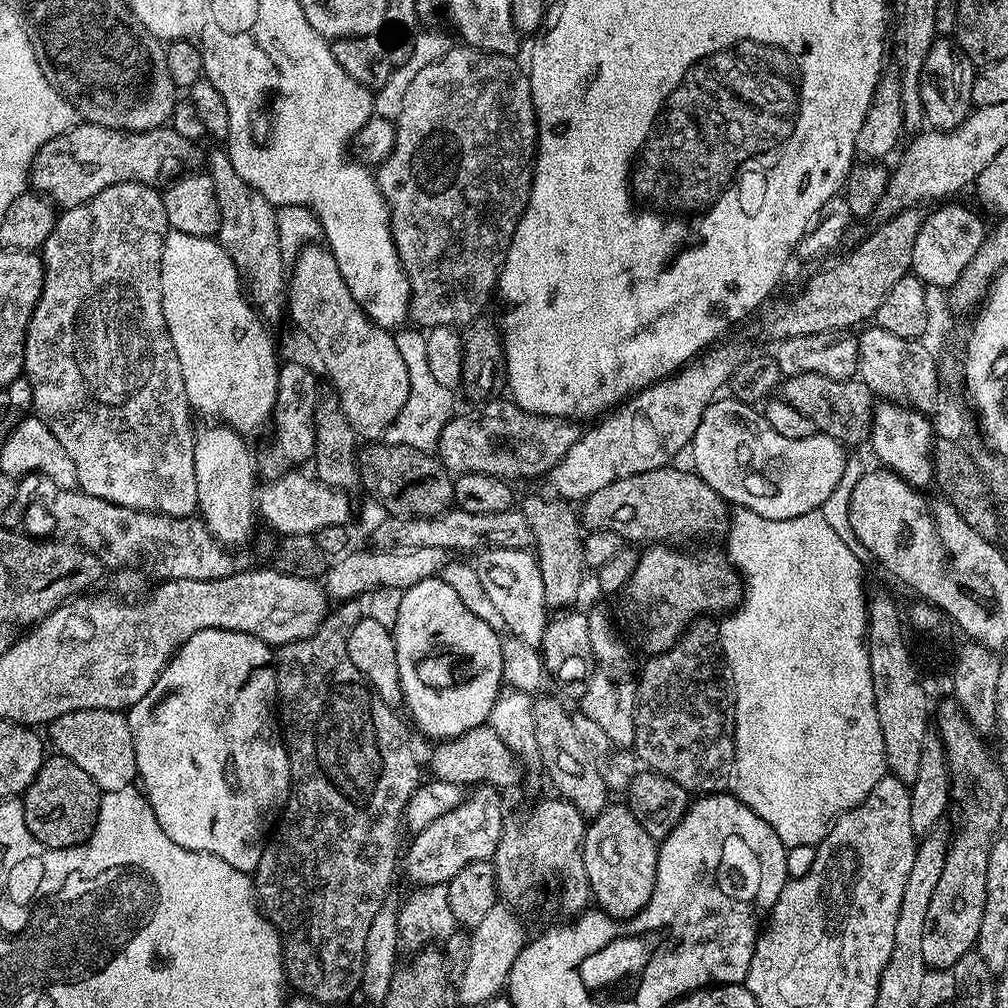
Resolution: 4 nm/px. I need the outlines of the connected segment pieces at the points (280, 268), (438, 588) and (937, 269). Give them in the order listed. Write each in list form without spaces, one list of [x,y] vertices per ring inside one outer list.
[[[216,146],[213,152],[207,153],[206,171],[214,182],[214,194],[220,207],[220,245],[230,254],[252,307],[265,321],[285,319],[286,261],[278,242],[276,208],[234,170],[234,162],[230,162],[223,147]]]
[[[431,576],[422,582],[418,582],[414,586],[404,589],[402,610],[399,611],[399,618],[394,630],[394,635],[396,637],[396,653],[398,654],[399,660],[399,678],[403,682],[403,694],[405,697],[402,702],[403,707],[408,707],[408,712],[412,715],[413,722],[432,739],[432,742],[455,740],[457,736],[462,736],[470,730],[489,723],[492,707],[497,698],[500,697],[502,685],[504,684],[504,646],[502,636],[497,629],[486,626],[486,622],[482,622],[476,614],[470,614],[470,610],[468,610],[465,603],[462,602],[462,598],[458,598],[457,592],[454,591],[444,579],[440,576]]]
[[[948,202],[937,212],[927,215],[923,226],[918,232],[918,238],[914,242],[914,258],[912,259],[912,272],[924,281],[925,285],[933,289],[951,289],[962,277],[966,266],[978,254],[986,235],[986,226],[980,221],[979,216],[960,204]]]

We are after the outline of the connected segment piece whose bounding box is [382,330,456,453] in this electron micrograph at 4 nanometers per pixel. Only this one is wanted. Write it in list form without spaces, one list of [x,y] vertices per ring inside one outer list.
[[[418,330],[412,333],[404,331],[397,333],[396,344],[410,374],[411,392],[407,396],[405,406],[399,411],[398,418],[384,431],[382,440],[388,446],[406,445],[431,453],[439,447],[443,430],[456,414],[456,394],[453,389],[439,385],[430,373],[429,362],[426,361],[425,335]]]

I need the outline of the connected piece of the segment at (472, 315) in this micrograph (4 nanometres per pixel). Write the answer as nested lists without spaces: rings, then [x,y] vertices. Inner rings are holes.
[[[467,46],[449,47],[448,52],[440,60],[418,72],[414,82],[407,87],[406,96],[402,101],[401,113],[394,120],[396,141],[390,155],[375,169],[374,175],[380,193],[388,204],[392,237],[398,250],[400,265],[408,279],[412,291],[410,316],[417,320],[424,330],[433,328],[463,329],[474,320],[481,319],[488,299],[493,299],[496,283],[500,280],[500,271],[504,268],[504,259],[510,250],[510,242],[514,238],[514,230],[518,230],[518,222],[528,208],[528,199],[532,189],[532,173],[536,162],[536,111],[532,101],[532,91],[527,71],[519,64],[519,59],[511,56],[499,56],[493,52],[484,52],[480,48]]]

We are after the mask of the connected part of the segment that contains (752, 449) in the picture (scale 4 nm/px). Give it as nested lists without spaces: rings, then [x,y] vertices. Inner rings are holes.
[[[735,398],[724,399],[717,399],[706,409],[692,439],[691,467],[696,475],[701,476],[729,505],[745,508],[762,518],[789,520],[823,509],[823,504],[835,494],[836,487],[844,480],[844,471],[848,468],[845,445],[826,434],[808,436],[804,440],[785,438],[774,430],[774,426],[770,426],[763,411]]]

